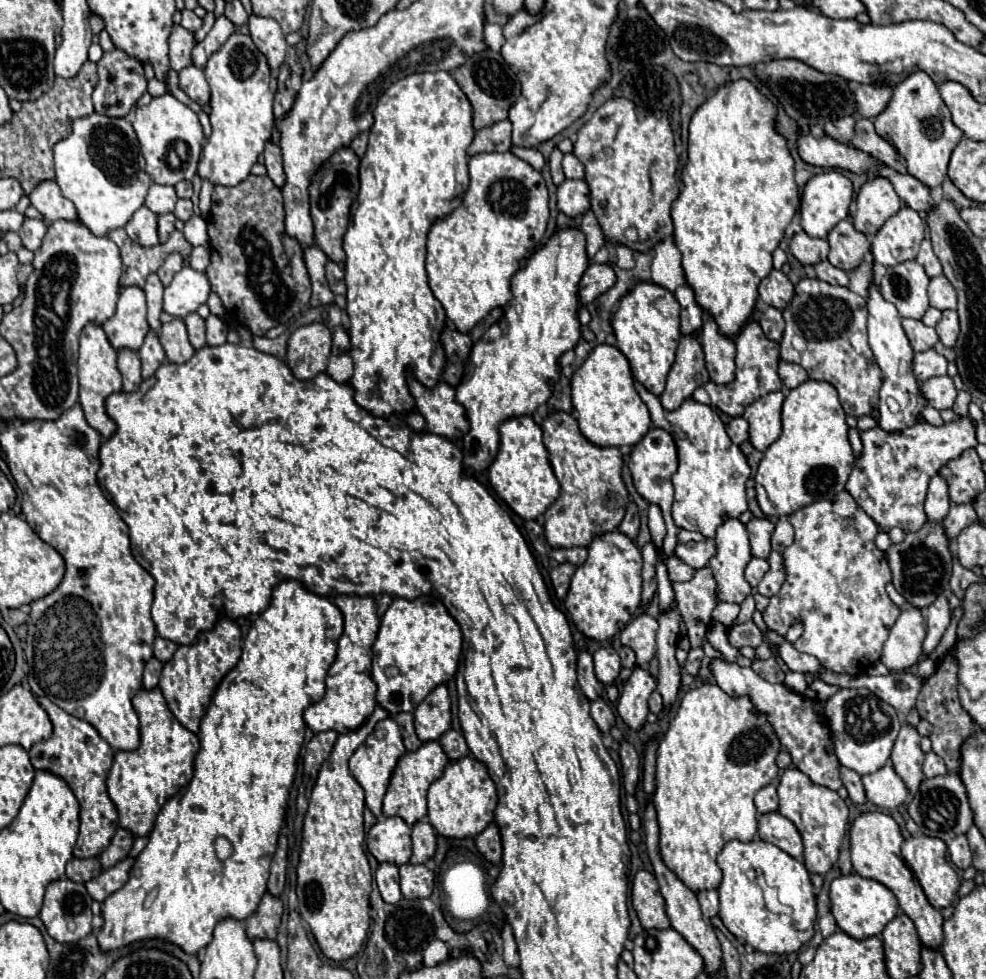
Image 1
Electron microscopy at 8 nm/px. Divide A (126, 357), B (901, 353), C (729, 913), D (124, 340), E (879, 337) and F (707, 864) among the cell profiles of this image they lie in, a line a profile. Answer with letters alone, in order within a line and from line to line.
A
B E
C
D
F

